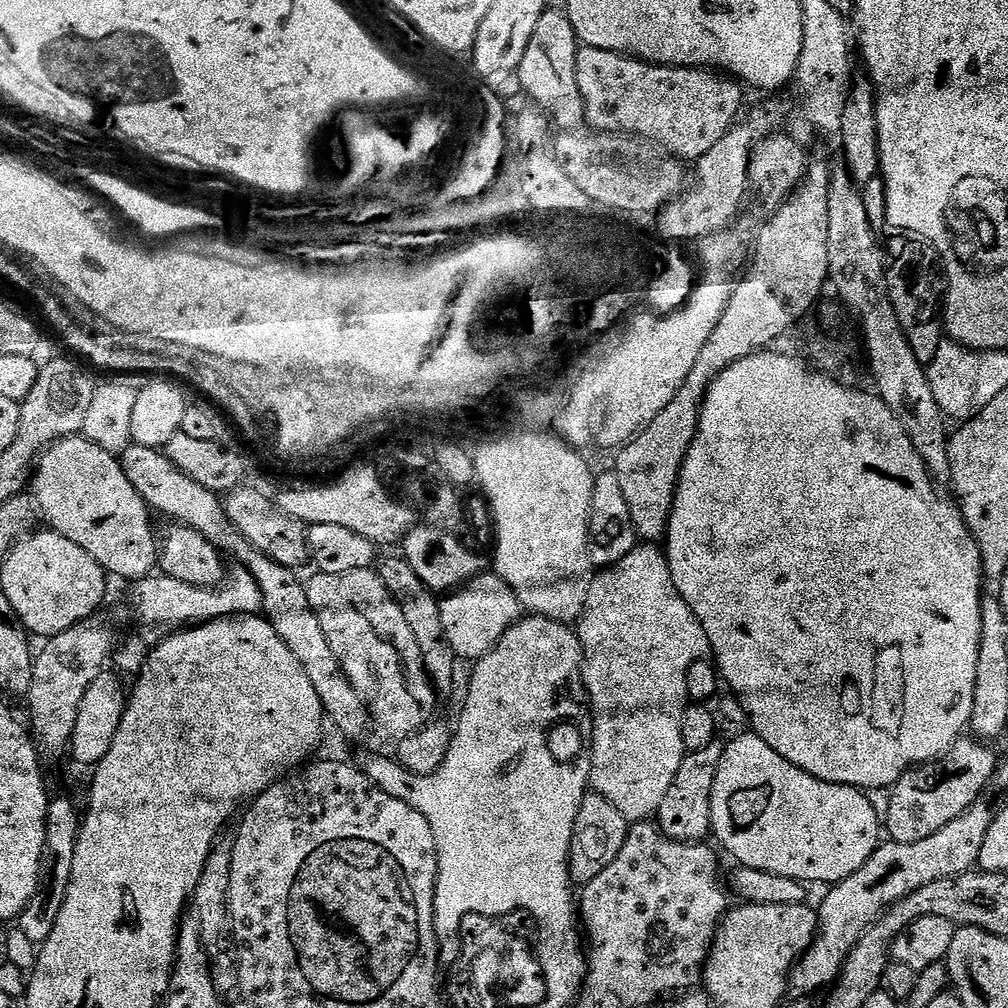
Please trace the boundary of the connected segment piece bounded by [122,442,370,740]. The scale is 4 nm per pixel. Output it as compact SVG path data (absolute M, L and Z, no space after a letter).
M129 443L122 453L122 463L126 478L130 478L130 486L148 504L153 513L161 512L164 516L173 516L173 521L183 527L198 530L221 553L233 556L248 573L258 582L258 590L262 590L264 619L274 626L278 638L290 646L290 652L298 658L302 670L306 670L306 678L314 686L318 698L324 707L325 717L348 740L360 740L370 729L368 706L358 694L358 690L350 682L350 678L342 670L334 650L330 650L330 642L326 642L326 633L322 631L322 622L318 622L318 614L310 606L310 598L305 581L299 580L297 573L291 568L274 562L266 554L262 554L239 530L228 521L224 512L221 497L206 486L194 482L159 448Z

